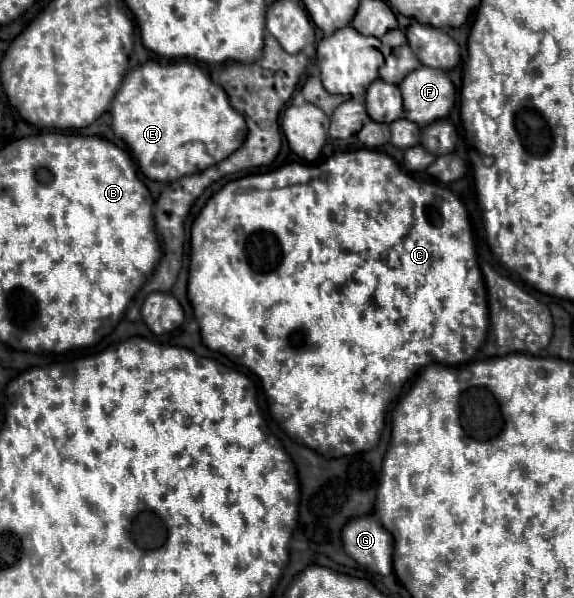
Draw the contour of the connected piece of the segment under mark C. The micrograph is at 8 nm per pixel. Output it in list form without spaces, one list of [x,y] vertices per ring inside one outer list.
[[[369,148],[337,152],[315,164],[293,162],[265,174],[249,174],[225,184],[217,194],[213,194],[191,228],[189,300],[201,326],[203,344],[213,352],[231,356],[237,364],[257,374],[267,394],[271,414],[281,428],[297,442],[313,448],[325,458],[341,458],[375,448],[385,426],[387,406],[399,396],[403,384],[433,362],[445,366],[471,362],[485,342],[489,324],[485,280],[475,258],[475,244],[465,206],[449,188],[409,176],[399,170],[391,156]]]

